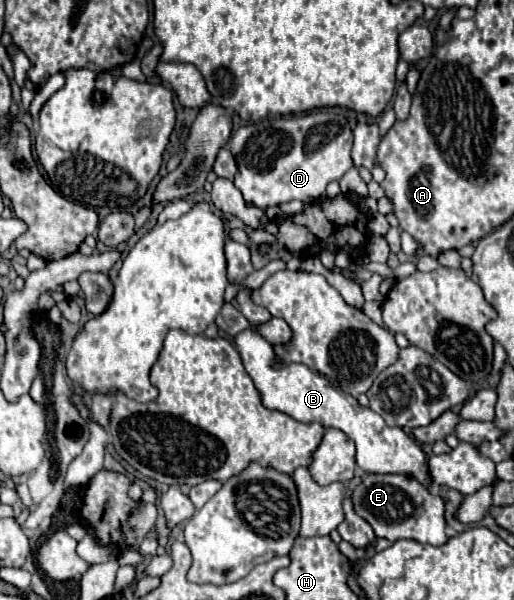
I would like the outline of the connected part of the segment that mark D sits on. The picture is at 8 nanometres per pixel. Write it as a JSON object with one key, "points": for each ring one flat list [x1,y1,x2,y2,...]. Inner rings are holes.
{"points":[[311,111,307,115,285,115,285,117,269,117,257,123,249,123,239,127,235,135,229,139,229,149,237,161,235,173,235,187,241,191,245,203,255,207,275,207,281,203,289,203,293,199,313,203,325,199,325,187,329,181,339,181,351,167,351,145,353,133,351,127,341,113,325,113,325,111]]}

